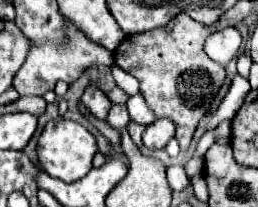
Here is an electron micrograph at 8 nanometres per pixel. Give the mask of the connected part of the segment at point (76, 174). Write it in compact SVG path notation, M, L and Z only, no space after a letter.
M63 117L49 121L39 137L39 143L37 143L37 155L39 155L41 169L47 175L61 179L65 183L73 183L73 181L85 177L89 173L89 169L93 167L91 163L93 163L95 153L97 153L95 137L83 125L79 125L75 121L67 121Z

